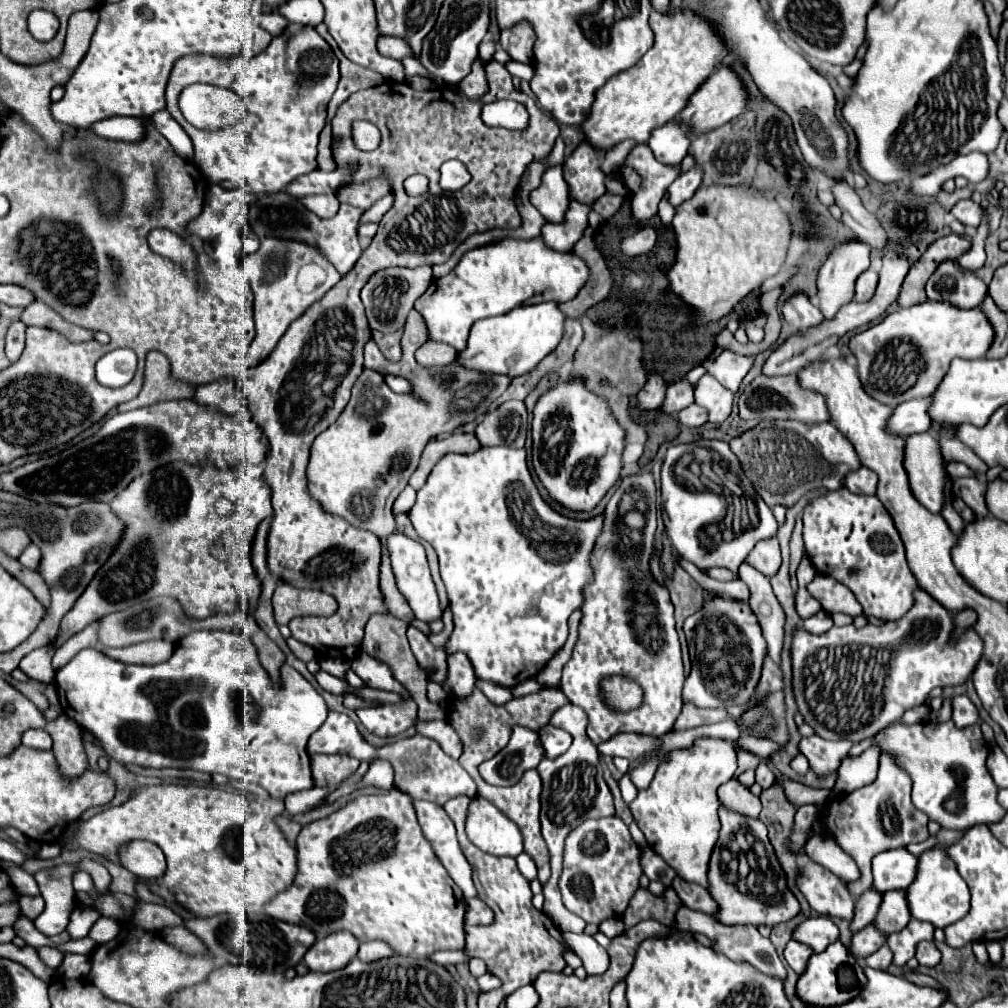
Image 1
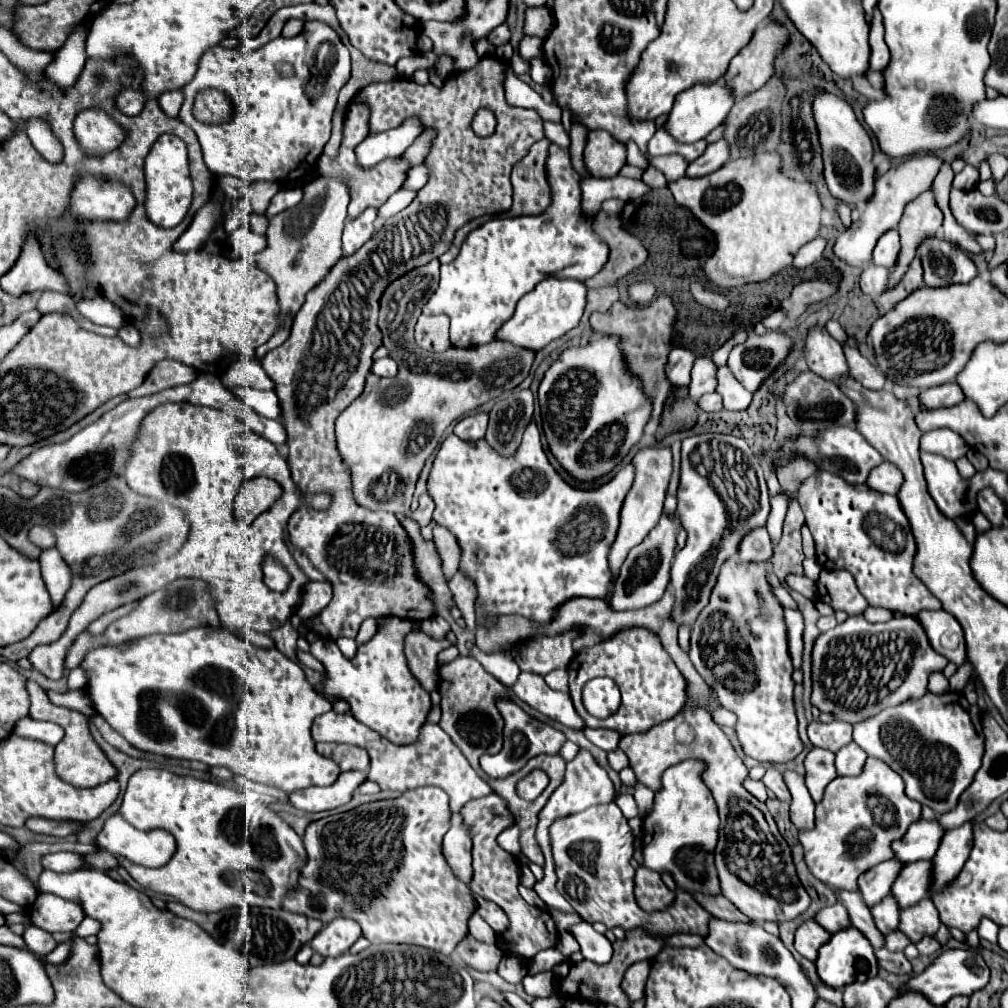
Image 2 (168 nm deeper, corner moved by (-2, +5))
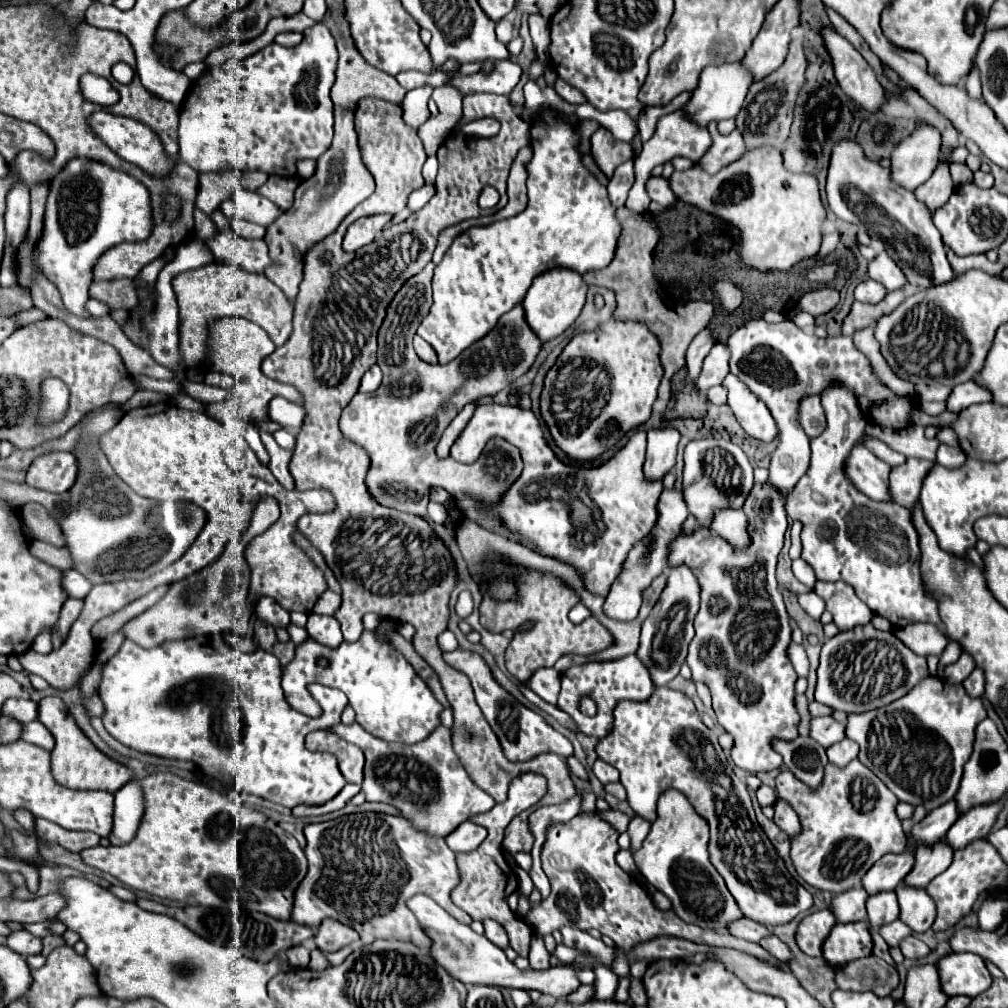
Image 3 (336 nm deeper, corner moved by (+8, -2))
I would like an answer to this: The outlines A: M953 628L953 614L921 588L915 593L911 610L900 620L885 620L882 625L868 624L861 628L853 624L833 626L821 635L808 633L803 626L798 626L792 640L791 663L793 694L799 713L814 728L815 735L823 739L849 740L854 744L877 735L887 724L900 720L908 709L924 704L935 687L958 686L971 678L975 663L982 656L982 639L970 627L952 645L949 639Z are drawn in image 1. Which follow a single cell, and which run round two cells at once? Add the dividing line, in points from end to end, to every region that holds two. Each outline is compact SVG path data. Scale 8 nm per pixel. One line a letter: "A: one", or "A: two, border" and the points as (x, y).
A: one

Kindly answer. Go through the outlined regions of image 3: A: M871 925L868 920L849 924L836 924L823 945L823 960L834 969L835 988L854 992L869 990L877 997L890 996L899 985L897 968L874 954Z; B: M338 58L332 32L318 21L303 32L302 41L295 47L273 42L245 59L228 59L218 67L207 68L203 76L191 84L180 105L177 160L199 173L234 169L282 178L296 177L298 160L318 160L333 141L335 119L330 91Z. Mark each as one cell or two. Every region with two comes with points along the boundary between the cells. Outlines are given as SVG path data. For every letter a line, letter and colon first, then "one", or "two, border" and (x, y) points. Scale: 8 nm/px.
A: two, border (871, 954), (849, 960), (834, 969)
B: one

